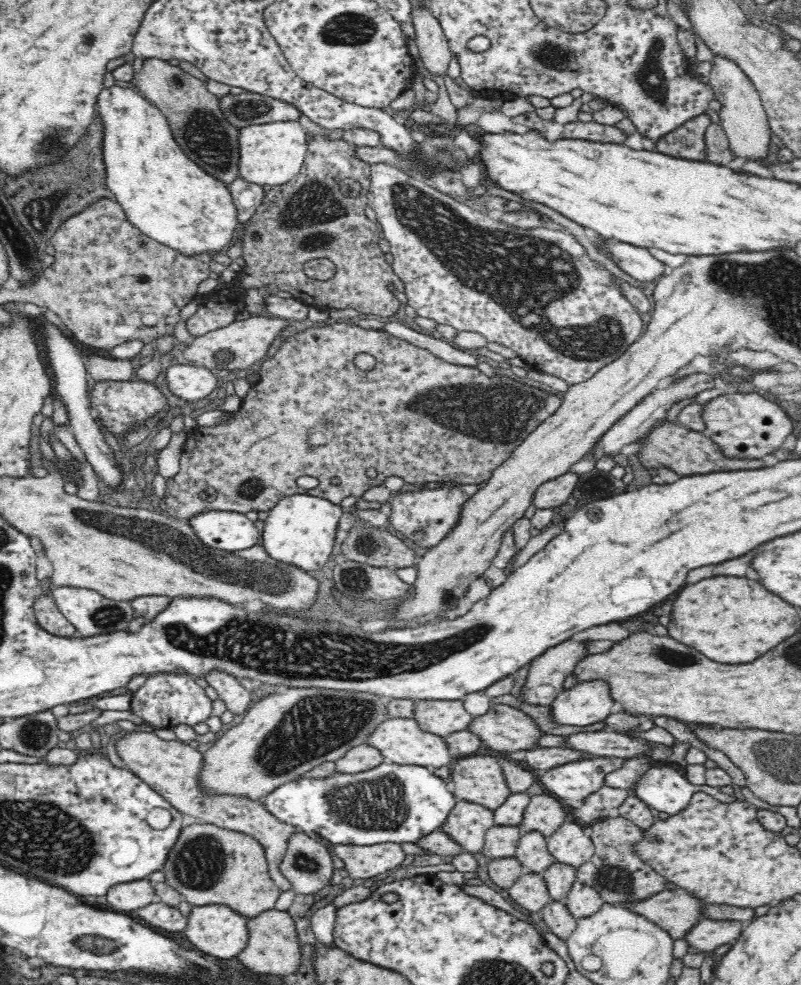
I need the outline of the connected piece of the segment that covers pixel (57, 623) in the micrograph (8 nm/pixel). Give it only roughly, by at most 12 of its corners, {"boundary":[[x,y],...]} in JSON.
{"boundary":[[39,594],[33,610],[46,632],[76,635],[51,595]]}

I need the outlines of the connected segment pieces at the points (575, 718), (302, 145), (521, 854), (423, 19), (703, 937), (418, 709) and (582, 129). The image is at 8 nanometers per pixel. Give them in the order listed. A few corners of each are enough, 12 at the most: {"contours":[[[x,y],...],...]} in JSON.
{"contours":[[[584,680],[551,704],[554,722],[589,726],[612,714],[605,680]],[[298,121],[239,128],[238,177],[275,187],[308,150]],[[523,832],[515,857],[528,872],[542,872],[557,860],[546,836]],[[429,8],[412,10],[418,57],[446,77],[453,52]],[[700,919],[689,946],[711,953],[740,938],[736,920]],[[419,700],[420,728],[445,737],[468,729],[473,716],[460,700]],[[575,120],[566,123],[564,140],[621,144],[626,134],[615,125]]]}

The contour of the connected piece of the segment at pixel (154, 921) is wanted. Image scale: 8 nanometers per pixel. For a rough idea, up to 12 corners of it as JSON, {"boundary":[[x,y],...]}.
{"boundary":[[162,900],[132,914],[170,932],[184,931],[188,919]]}

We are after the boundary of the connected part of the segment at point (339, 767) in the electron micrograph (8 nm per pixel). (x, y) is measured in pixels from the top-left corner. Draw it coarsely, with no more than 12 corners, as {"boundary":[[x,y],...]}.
{"boundary":[[366,742],[336,761],[338,772],[356,774],[385,762]]}

